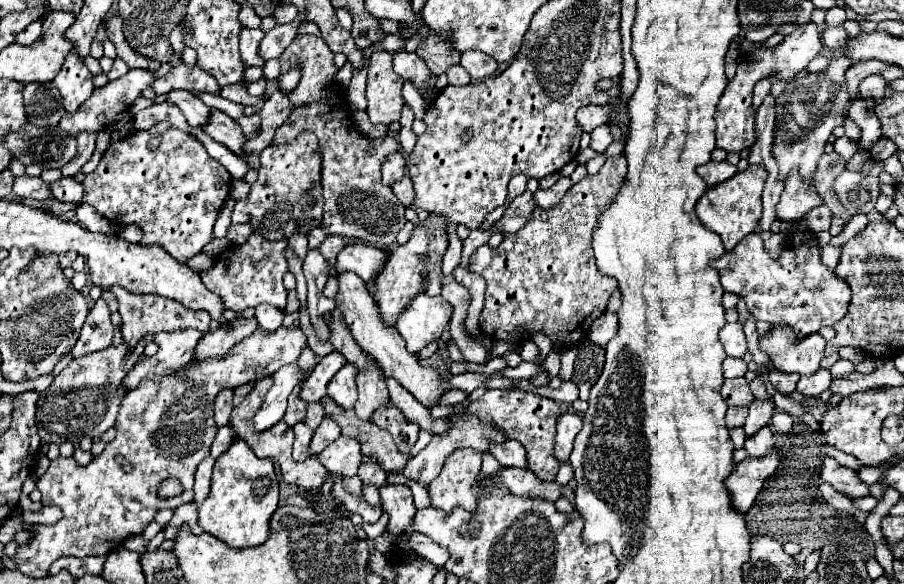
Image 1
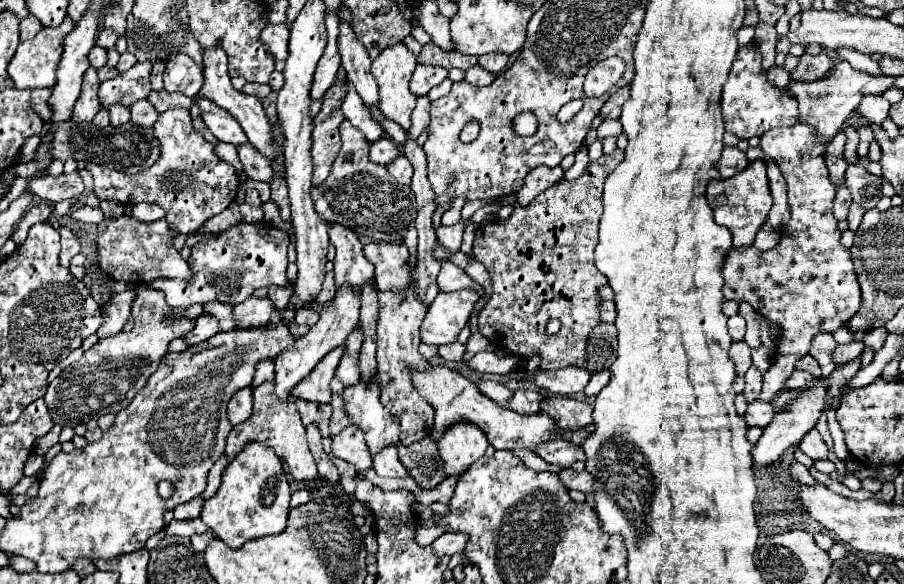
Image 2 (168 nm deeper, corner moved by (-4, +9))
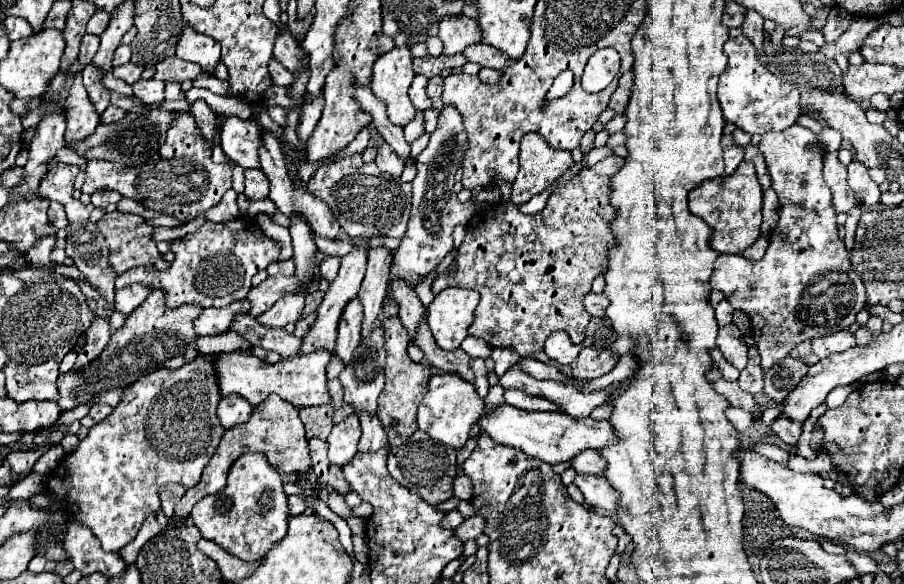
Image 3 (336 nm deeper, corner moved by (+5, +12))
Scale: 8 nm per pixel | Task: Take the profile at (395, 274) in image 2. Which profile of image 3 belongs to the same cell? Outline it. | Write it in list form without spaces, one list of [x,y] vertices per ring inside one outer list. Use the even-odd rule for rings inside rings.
[[[394,281],[392,283],[392,295],[394,295],[394,299],[400,305],[400,321],[408,329],[410,341],[414,341],[416,331],[418,331],[418,323],[422,321],[422,317],[426,313],[426,307],[420,303],[418,295],[414,293],[414,289],[410,289],[402,281]]]

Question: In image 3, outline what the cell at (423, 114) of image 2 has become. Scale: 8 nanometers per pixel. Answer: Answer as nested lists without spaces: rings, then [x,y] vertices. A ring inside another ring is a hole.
[[[418,113],[416,115],[418,119],[414,119],[414,123],[410,121],[410,125],[406,125],[404,127],[404,135],[406,135],[406,139],[412,143],[412,141],[416,141],[420,135],[424,135],[424,121],[422,121],[422,113]]]

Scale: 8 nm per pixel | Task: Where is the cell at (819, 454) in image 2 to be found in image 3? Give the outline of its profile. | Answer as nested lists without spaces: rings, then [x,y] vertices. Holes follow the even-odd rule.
[[[778,415],[770,429],[788,445],[796,445],[798,439],[800,439],[800,433],[802,433],[802,425],[800,423],[794,423],[792,419],[786,419],[786,415]]]

